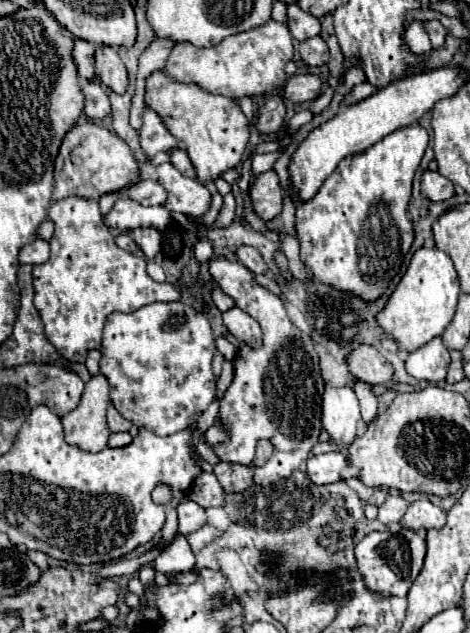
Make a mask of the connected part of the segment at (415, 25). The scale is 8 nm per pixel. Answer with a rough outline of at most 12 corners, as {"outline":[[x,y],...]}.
{"outline":[[423,21],[405,29],[405,45],[415,55],[431,51]]}

